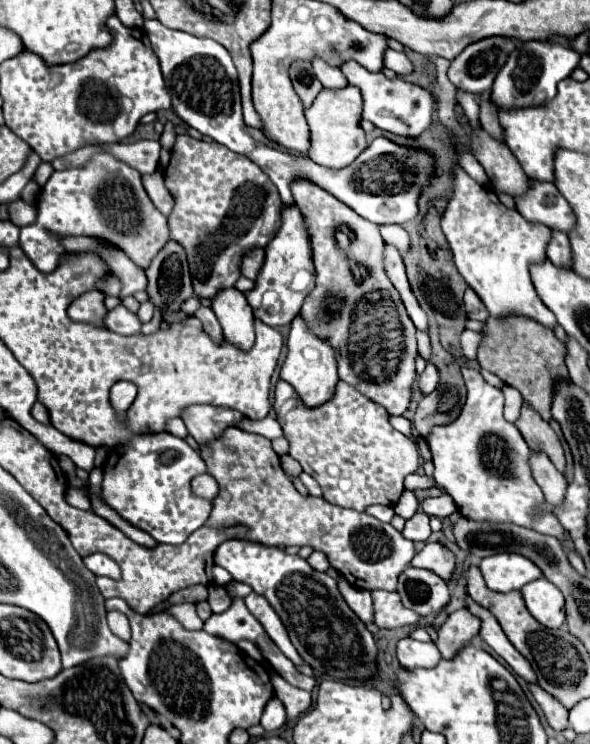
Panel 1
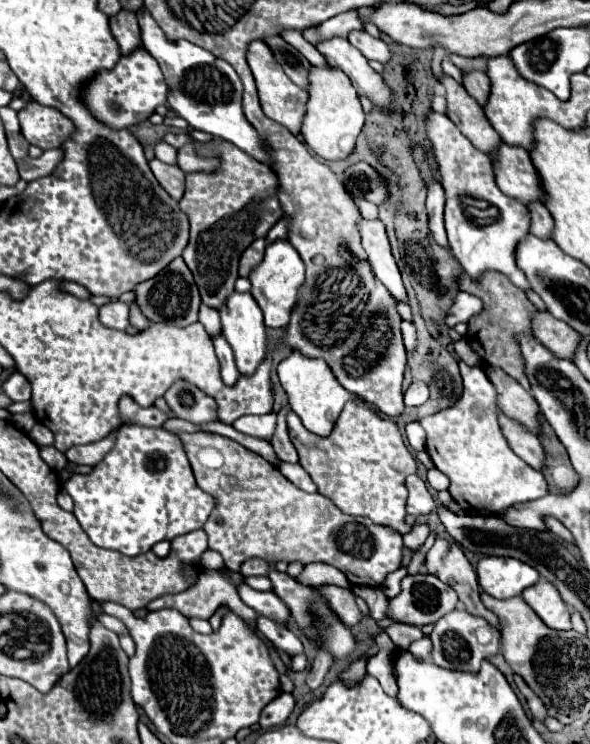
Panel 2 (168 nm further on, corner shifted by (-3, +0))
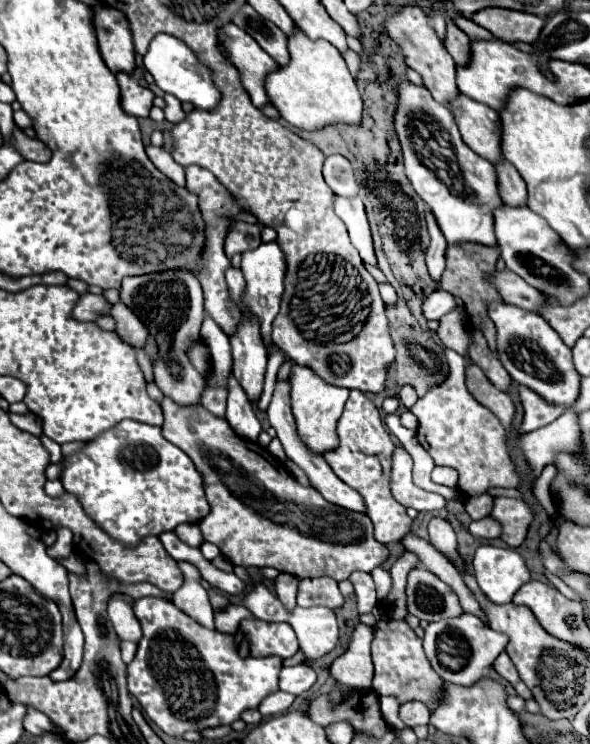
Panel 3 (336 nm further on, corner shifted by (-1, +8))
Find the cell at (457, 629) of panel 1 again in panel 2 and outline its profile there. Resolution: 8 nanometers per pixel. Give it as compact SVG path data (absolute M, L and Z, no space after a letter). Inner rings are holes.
M451 611L449 615L445 615L443 619L439 619L433 627L433 633L429 635L431 643L433 643L433 651L431 651L431 663L435 663L437 667L443 669L451 669L451 671L467 671L467 673L477 673L481 669L481 661L495 655L499 651L499 633L493 633L491 643L483 645L477 641L477 629L479 627L489 627L489 623L481 617L475 617L467 611Z

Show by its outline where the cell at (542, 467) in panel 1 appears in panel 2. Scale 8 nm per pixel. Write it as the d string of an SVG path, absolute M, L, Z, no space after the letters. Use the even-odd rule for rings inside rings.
M499 413L499 427L509 443L509 447L525 461L529 463L533 469L541 469L545 453L543 447L537 439L537 435L533 435L531 431L527 431L521 423L517 423L515 419L509 419L505 413Z

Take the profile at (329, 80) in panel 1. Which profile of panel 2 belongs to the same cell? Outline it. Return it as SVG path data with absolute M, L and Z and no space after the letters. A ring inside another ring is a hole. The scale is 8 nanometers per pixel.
M299 29L281 31L281 37L283 37L291 47L295 47L311 65L317 65L317 67L325 67L325 65L327 65L325 57L303 37L303 33L301 33Z

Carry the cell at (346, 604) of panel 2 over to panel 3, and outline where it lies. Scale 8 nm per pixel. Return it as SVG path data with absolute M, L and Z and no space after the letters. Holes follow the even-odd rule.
M317 577L317 579L301 579L299 593L297 593L297 605L299 607L327 607L327 609L339 609L343 607L345 597L341 595L337 581L331 577Z

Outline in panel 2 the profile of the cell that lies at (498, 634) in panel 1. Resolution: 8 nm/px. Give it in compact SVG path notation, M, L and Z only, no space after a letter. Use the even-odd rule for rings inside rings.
M435 539L435 545L427 551L427 563L425 567L437 575L443 583L447 583L449 587L453 587L461 599L461 603L465 605L465 609L477 617L483 617L485 621L489 621L493 627L499 627L497 623L497 615L493 615L493 611L489 611L481 599L479 599L479 583L477 583L477 575L471 567L471 563L467 561L465 553L461 551L461 547L457 543L449 543L445 539Z

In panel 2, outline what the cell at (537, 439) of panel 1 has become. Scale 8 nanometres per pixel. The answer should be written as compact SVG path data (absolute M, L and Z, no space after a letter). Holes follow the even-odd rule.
M481 365L485 375L489 377L489 381L493 383L493 387L497 389L497 405L499 409L513 417L515 421L519 421L521 425L525 425L529 431L539 433L539 421L537 421L537 401L531 397L531 393L527 393L517 381L513 381L509 375L505 375L505 371L501 371L499 367L493 365Z

